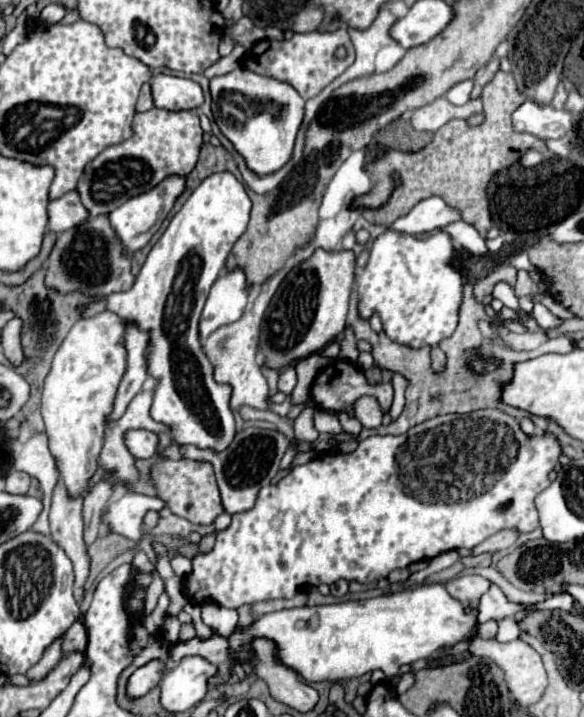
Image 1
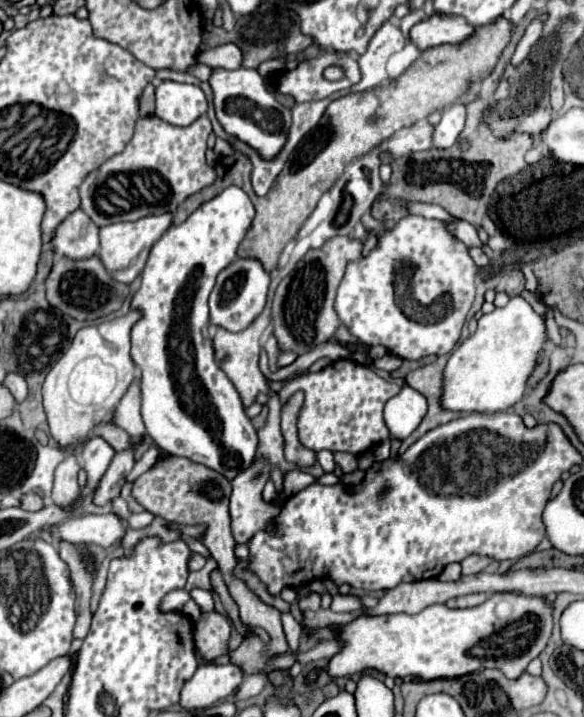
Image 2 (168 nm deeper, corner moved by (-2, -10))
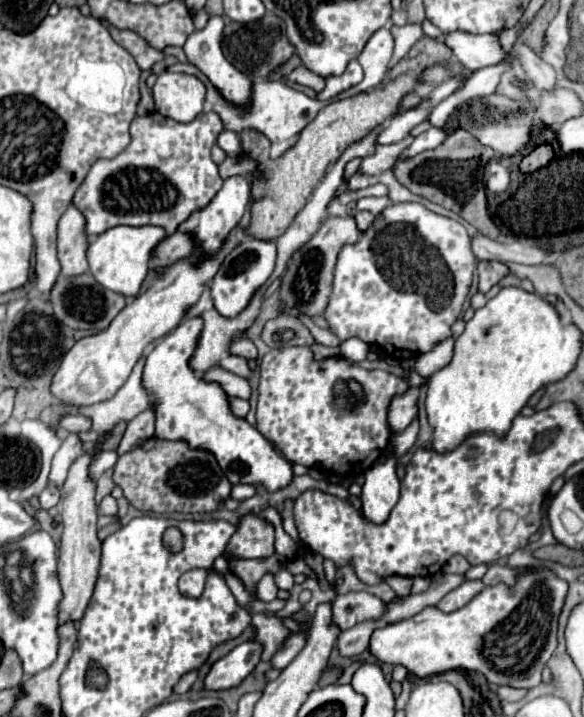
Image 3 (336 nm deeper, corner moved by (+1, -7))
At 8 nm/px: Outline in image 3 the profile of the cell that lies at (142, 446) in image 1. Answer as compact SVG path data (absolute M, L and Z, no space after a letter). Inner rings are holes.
M65 414L65 416L59 418L59 428L67 430L67 432L77 432L79 434L79 432L91 430L91 420L85 418L85 416L81 416L81 414L75 414L75 416Z

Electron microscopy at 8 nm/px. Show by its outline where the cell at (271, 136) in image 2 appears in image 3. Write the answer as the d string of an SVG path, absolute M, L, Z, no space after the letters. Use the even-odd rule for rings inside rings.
M211 16L203 30L195 30L195 32L189 34L187 42L183 44L183 52L187 56L187 62L195 64L229 102L233 102L237 106L241 106L241 104L245 106L249 102L249 98L251 98L251 80L245 74L241 74L237 68L233 68L231 62L225 60L225 56L221 52L221 32L223 32L223 26L225 24L223 24L221 16Z

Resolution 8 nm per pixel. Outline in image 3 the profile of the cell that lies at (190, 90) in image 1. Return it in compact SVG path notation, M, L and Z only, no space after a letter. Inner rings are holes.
M161 72L151 88L155 110L177 122L191 122L203 110L205 84L191 74Z

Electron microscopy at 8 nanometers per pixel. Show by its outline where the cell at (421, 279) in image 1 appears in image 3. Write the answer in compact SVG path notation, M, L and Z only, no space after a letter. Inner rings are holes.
M417 202L391 204L375 218L355 244L341 248L333 276L333 290L323 316L339 342L357 336L367 344L377 344L393 358L423 354L429 352L435 342L451 336L451 324L461 314L475 266L477 260L471 252L471 238L463 224L453 218L439 216ZM405 284L411 284L411 292L405 292Z

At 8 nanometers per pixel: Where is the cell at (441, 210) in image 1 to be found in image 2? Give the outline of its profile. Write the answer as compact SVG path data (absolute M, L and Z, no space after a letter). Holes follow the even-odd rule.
M454 219L454 221L444 221L444 225L448 227L448 231L452 231L452 235L456 235L462 243L466 243L468 247L480 247L480 239L476 229L464 221L464 219Z

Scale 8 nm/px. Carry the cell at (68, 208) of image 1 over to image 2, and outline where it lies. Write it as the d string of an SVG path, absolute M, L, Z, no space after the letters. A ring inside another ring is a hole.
M76 209L70 213L52 235L52 245L56 253L62 253L70 259L86 259L98 253L98 227L92 219Z

